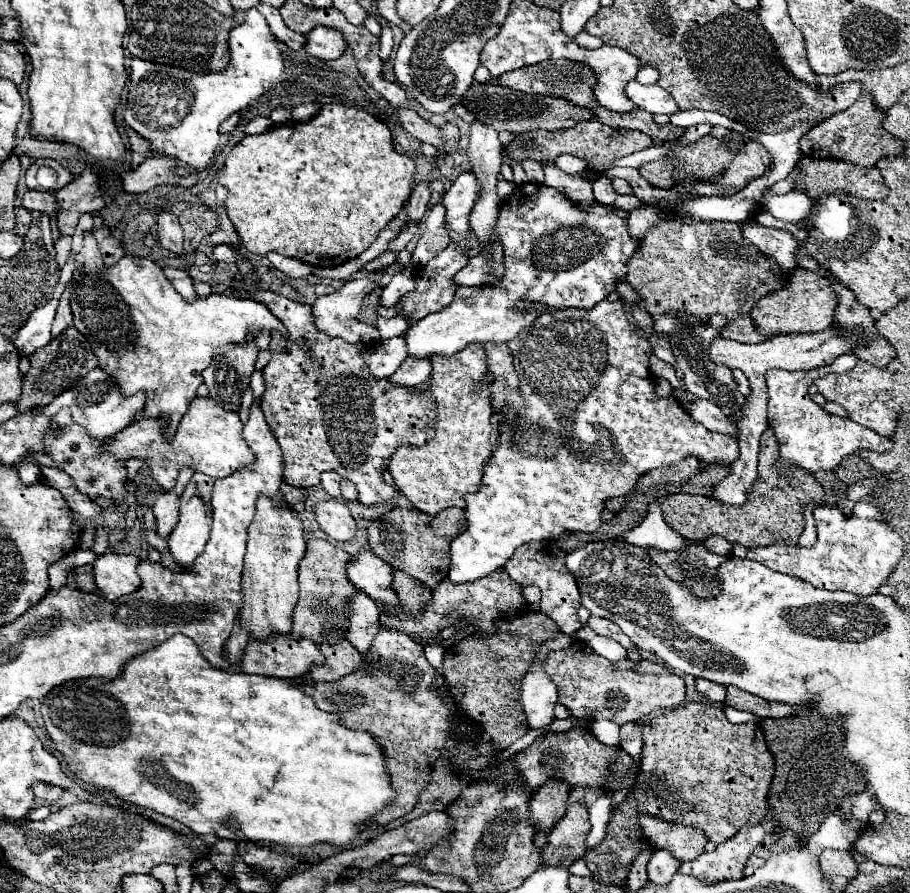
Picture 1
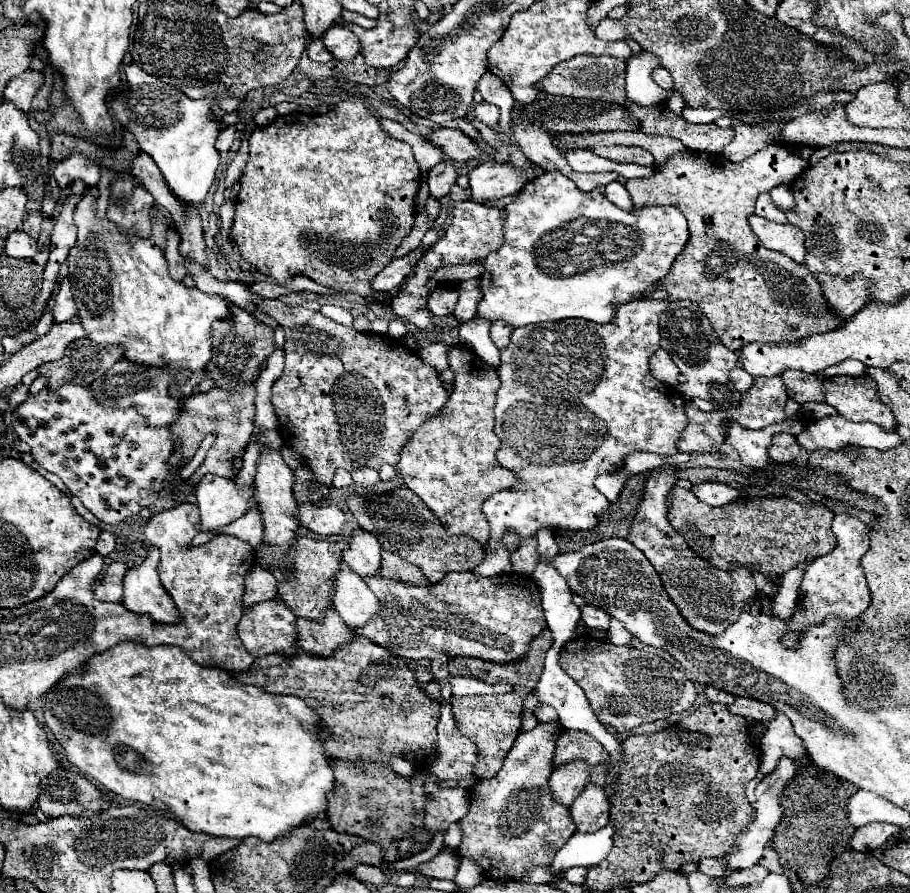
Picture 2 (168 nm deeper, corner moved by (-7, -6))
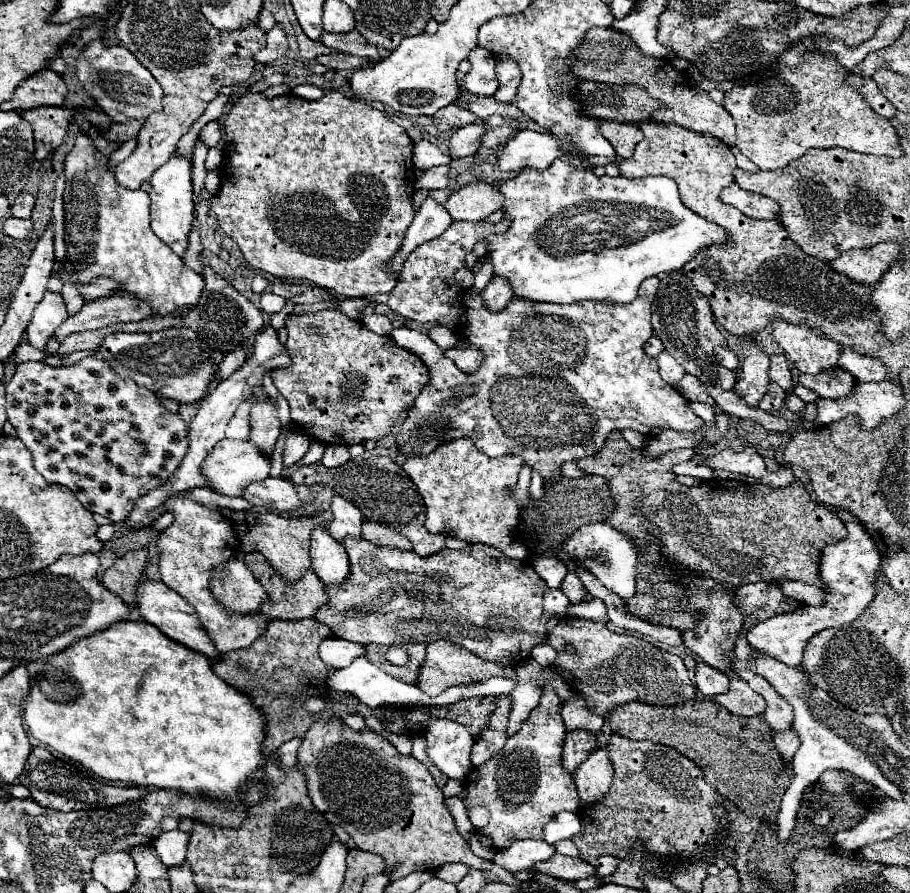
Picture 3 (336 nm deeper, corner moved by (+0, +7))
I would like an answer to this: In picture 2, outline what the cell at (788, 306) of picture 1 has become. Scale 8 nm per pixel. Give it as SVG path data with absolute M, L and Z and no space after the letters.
M816 274L830 310L840 318L852 318L868 302L868 280L864 278L836 278L830 274Z

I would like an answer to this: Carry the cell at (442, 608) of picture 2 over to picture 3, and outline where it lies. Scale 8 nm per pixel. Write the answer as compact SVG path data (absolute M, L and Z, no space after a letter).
M345 537L345 549L349 555L349 577L341 583L341 585L327 585L325 593L327 593L327 603L317 609L317 613L313 615L313 619L317 619L319 623L327 625L331 629L331 633L335 637L353 641L353 643L379 643L379 645L403 645L403 643L429 643L429 641L437 641L437 639L447 639L451 643L463 645L465 649L469 649L471 653L475 653L477 657L485 659L485 661L501 661L505 657L515 657L521 655L521 661L527 661L531 657L531 649L539 643L543 643L547 639L547 629L549 629L549 619L551 615L545 613L543 609L543 595L547 593L545 589L547 583L535 573L535 569L519 559L511 559L507 555L503 555L499 549L483 545L483 543L473 543L465 549L441 549L429 557L419 557L415 551L401 551L397 547L381 547L381 545L373 545L371 541L365 541L363 537Z

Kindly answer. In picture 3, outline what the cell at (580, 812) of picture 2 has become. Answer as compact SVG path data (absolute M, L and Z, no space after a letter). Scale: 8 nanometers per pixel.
M605 747L595 749L589 759L575 769L575 783L581 797L581 805L593 805L601 801L613 779L613 763Z

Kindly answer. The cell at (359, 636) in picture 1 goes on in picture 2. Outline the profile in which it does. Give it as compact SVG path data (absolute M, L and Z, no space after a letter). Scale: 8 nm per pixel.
M342 568L336 576L334 608L344 620L344 624L350 630L356 630L376 616L380 604L378 604L378 598L368 590L362 578L356 578L352 570Z

